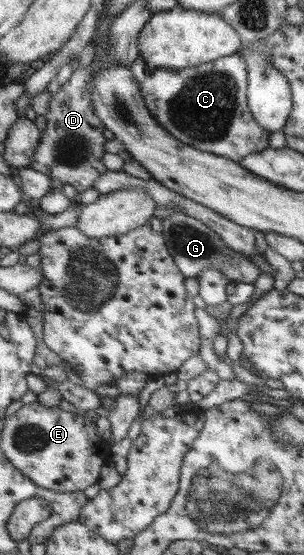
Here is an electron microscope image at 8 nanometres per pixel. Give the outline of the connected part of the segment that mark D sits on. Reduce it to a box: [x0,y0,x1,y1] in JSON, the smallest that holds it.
[29,59,109,193]

